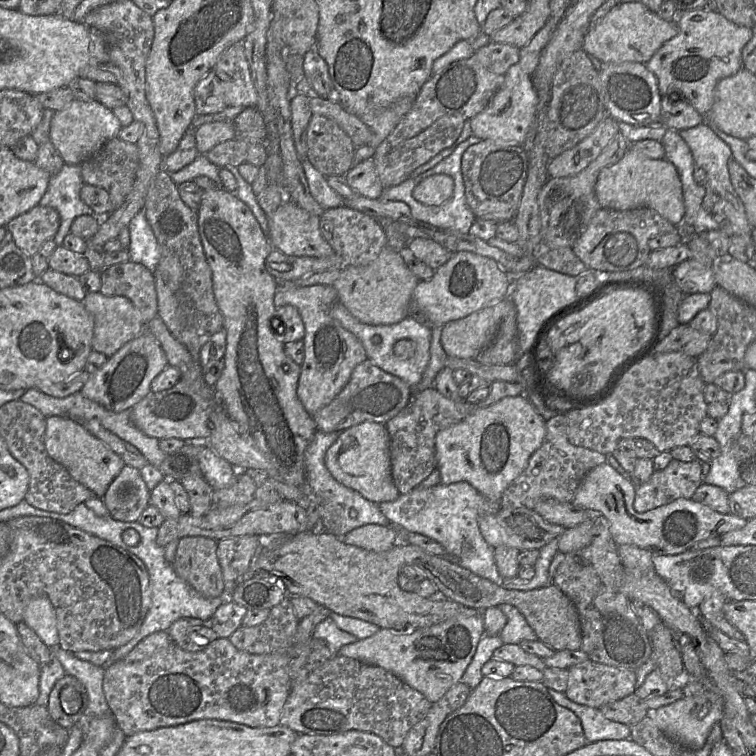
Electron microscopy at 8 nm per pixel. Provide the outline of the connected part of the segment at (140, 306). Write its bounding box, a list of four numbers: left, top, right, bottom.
[100,262,157,325]

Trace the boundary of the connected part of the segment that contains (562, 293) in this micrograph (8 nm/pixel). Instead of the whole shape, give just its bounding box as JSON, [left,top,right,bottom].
[509,265,577,357]

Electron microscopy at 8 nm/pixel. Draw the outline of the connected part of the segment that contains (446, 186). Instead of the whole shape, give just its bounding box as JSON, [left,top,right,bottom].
[412,174,454,206]

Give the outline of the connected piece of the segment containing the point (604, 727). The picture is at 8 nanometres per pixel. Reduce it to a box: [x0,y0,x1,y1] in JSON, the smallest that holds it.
[549,689,631,743]

